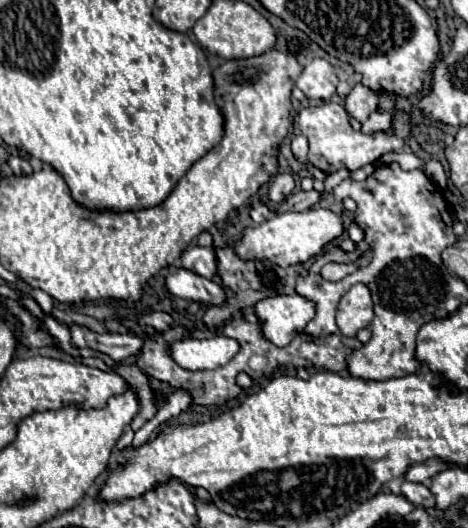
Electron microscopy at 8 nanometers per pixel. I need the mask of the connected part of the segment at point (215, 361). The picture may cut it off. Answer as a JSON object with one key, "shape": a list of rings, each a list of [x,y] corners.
{"shape":[[[213,335],[207,339],[185,337],[167,345],[173,361],[185,369],[217,369],[239,353],[239,343],[231,337]]]}

